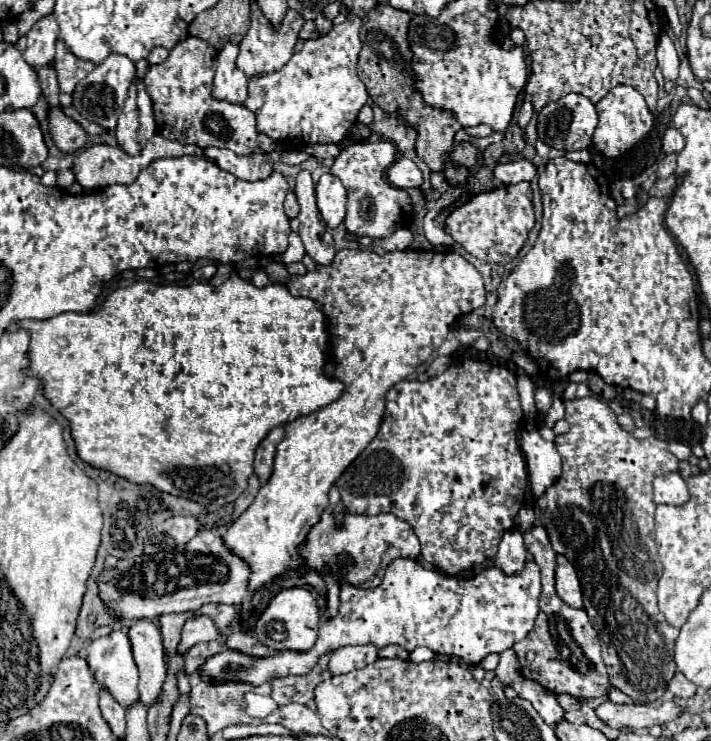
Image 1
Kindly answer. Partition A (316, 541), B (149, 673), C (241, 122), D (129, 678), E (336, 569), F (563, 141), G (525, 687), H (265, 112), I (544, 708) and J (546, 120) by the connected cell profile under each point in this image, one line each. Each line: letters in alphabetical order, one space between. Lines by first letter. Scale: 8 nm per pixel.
A E
B
C
D
F J
G I
H

